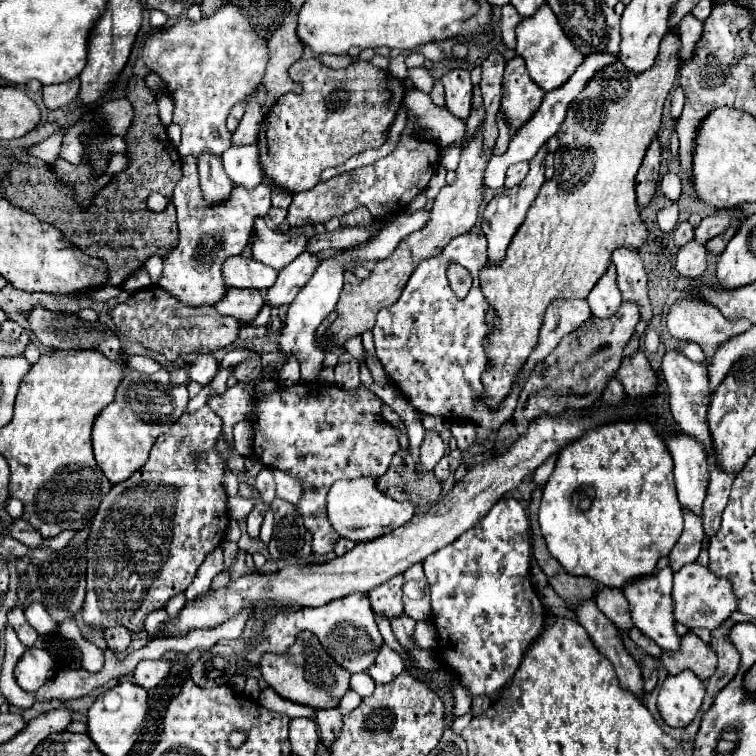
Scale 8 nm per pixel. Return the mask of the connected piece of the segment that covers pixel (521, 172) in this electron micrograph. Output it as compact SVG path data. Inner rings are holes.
M518 162L518 164L512 164L506 172L506 188L512 188L516 186L518 182L522 182L522 178L528 174L528 162Z

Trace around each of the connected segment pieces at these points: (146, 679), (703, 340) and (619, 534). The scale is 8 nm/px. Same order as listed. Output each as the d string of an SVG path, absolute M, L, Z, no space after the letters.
M158 658L158 660L142 660L138 666L136 666L136 672L134 672L134 682L138 686L142 686L144 690L152 690L162 678L168 676L170 672L170 666L172 662L168 658Z
M692 292L690 294L682 294L682 300L676 302L668 314L668 332L676 338L676 340L690 340L690 342L698 342L702 352L704 352L704 366L708 366L708 362L712 362L712 354L730 338L744 334L746 330L750 330L752 322L748 320L726 320L720 310L712 308L706 302L700 302Z
M645 419L616 421L584 434L566 446L552 476L548 478L540 504L540 526L550 554L568 574L588 576L600 586L622 590L628 582L650 576L656 562L670 554L682 534L682 508L676 498L672 458L664 440Z

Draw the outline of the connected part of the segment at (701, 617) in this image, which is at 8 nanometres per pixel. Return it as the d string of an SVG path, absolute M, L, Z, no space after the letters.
M688 564L682 570L678 570L674 574L674 616L680 624L686 624L688 628L708 628L708 630L716 630L724 620L728 620L728 616L732 612L738 610L738 602L736 602L736 594L732 590L732 582L728 584L728 578L720 578L716 574L712 574L712 570L700 566L700 564Z

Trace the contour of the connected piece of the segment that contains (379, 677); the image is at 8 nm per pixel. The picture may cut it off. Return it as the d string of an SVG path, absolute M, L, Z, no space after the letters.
M384 644L380 648L380 654L376 656L376 662L368 668L368 674L376 680L376 684L386 684L392 682L392 678L396 678L402 670L404 670L404 662L400 654Z

